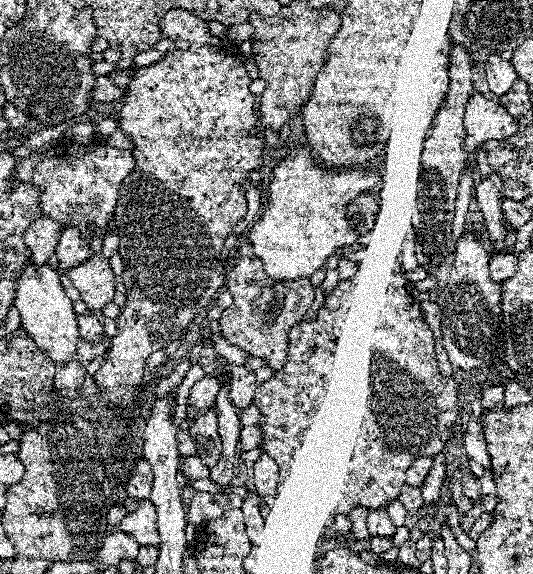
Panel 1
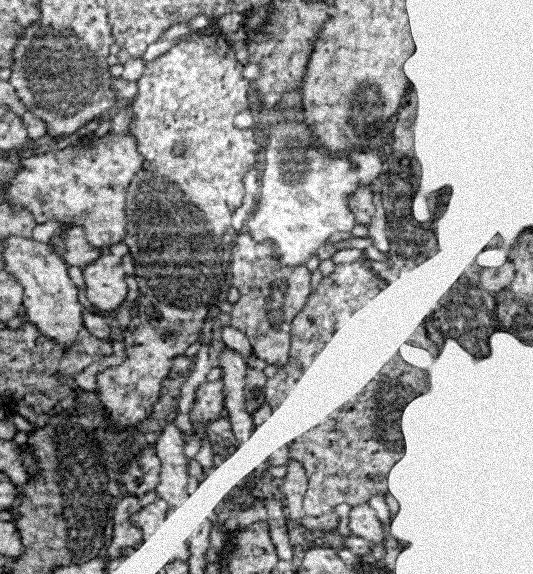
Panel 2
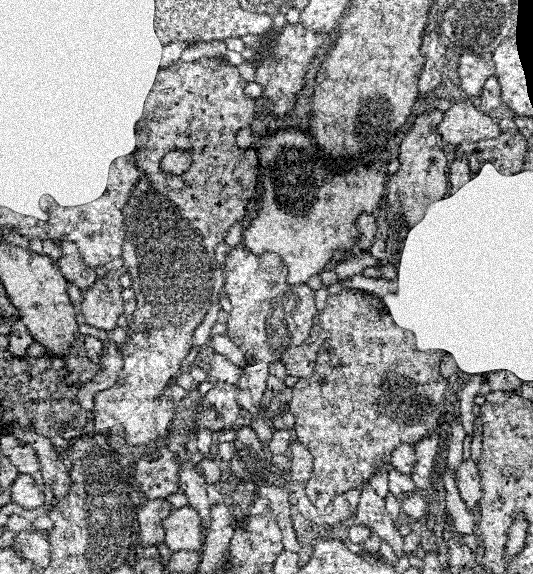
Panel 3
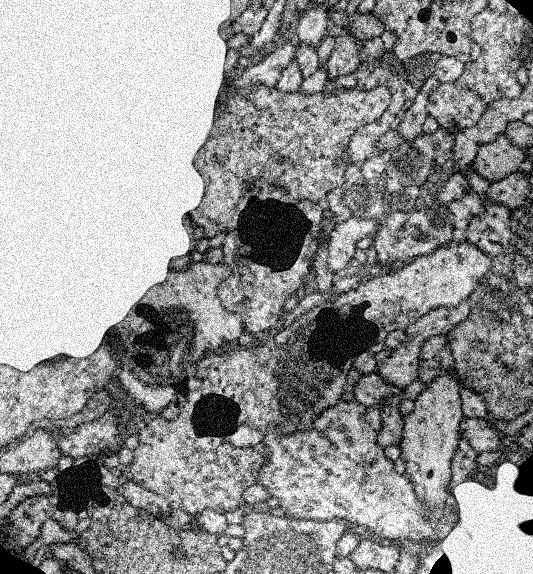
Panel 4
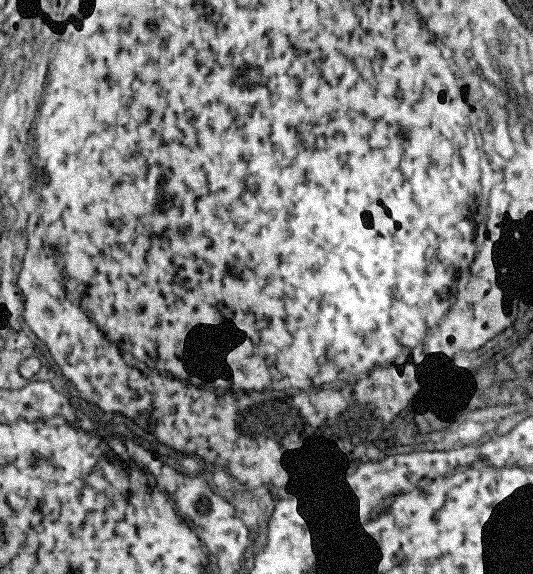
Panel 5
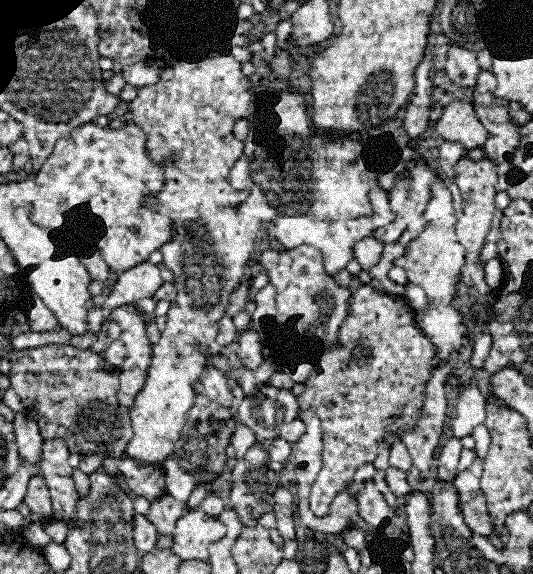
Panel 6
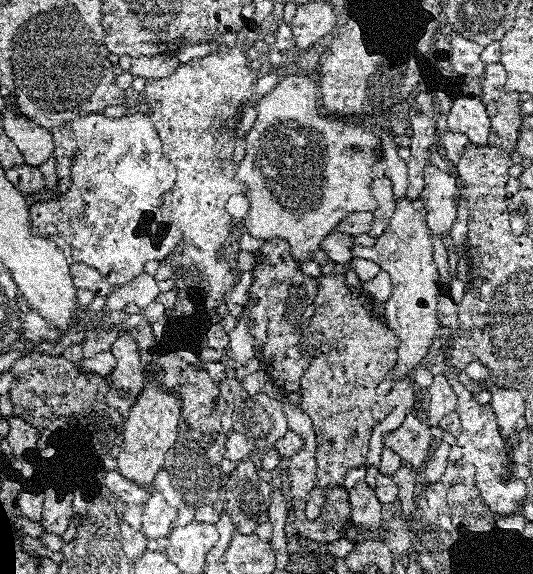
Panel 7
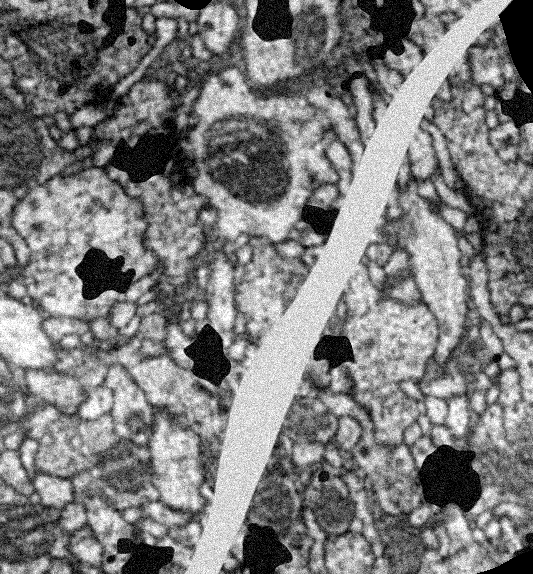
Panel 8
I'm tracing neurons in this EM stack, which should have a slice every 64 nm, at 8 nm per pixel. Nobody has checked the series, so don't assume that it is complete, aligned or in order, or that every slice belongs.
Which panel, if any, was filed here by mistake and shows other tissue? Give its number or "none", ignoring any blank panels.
5

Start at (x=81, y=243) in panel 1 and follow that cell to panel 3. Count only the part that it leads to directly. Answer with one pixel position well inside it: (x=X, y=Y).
(x=75, y=271)

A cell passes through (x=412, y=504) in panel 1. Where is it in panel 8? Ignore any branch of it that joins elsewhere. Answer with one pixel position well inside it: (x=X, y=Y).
(x=441, y=436)

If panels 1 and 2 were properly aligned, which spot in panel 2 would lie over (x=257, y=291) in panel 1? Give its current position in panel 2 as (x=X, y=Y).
(x=261, y=284)

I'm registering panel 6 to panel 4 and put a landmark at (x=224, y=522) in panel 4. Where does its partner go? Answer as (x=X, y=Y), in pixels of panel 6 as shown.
(x=128, y=81)

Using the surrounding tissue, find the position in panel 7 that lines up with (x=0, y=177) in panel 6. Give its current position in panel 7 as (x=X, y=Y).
(x=29, y=186)

